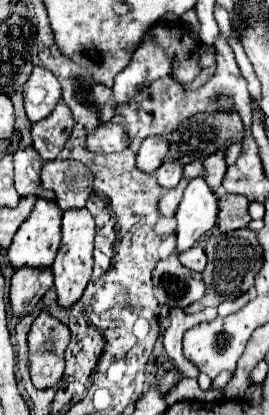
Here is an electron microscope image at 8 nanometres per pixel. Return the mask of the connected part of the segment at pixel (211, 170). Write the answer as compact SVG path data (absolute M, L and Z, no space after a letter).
M218 151L216 155L210 155L208 159L202 161L204 171L202 171L202 179L206 179L208 187L212 187L212 191L218 191L226 173L226 161L224 161L224 151Z

